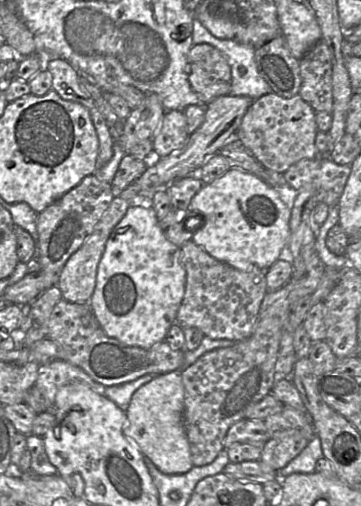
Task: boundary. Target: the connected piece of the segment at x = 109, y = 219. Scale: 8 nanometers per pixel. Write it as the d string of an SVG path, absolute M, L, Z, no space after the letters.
M132 182L122 191L113 188L113 200L103 216L95 226L93 232L88 236L81 247L67 260L60 274L57 285L62 298L75 303L88 303L91 300L96 286L97 270L99 262L105 250L106 243L117 224L121 221L131 206L131 198L135 196L135 182Z

